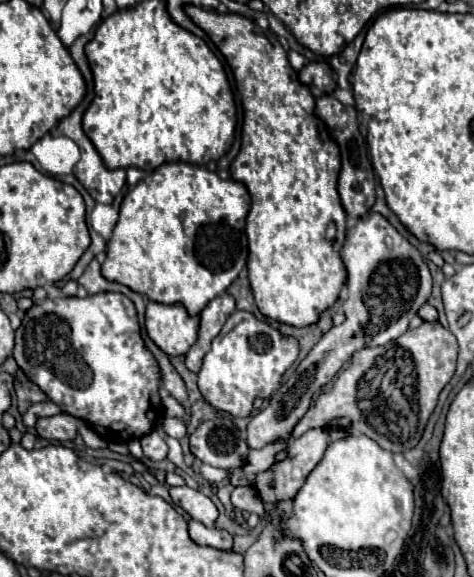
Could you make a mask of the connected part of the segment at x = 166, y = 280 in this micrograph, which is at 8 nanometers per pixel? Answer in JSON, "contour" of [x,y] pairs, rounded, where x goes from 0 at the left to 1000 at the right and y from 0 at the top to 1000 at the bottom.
{"contour":[[[344,282],[302,314],[293,314],[259,345],[238,411],[226,421],[226,449],[213,473],[226,487],[268,494],[285,508],[310,511],[344,529],[386,529],[399,546],[416,549],[424,536],[504,480],[521,459],[517,380],[530,362],[530,341],[513,317],[462,310],[428,289],[399,282]]]}

